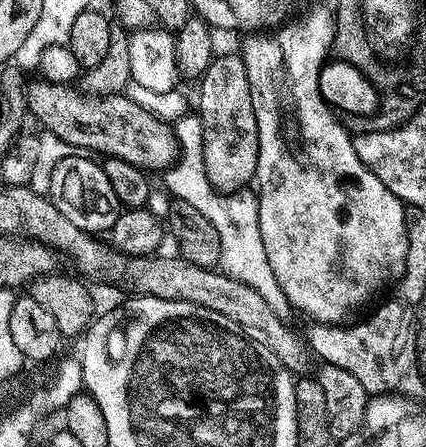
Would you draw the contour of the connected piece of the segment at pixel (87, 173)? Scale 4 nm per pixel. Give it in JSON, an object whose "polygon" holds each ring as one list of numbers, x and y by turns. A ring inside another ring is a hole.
{"polygon":[[78,153,59,161,51,175,48,196,58,211,65,214,68,221,91,234,109,232,120,214,119,203,103,166,88,155]]}

